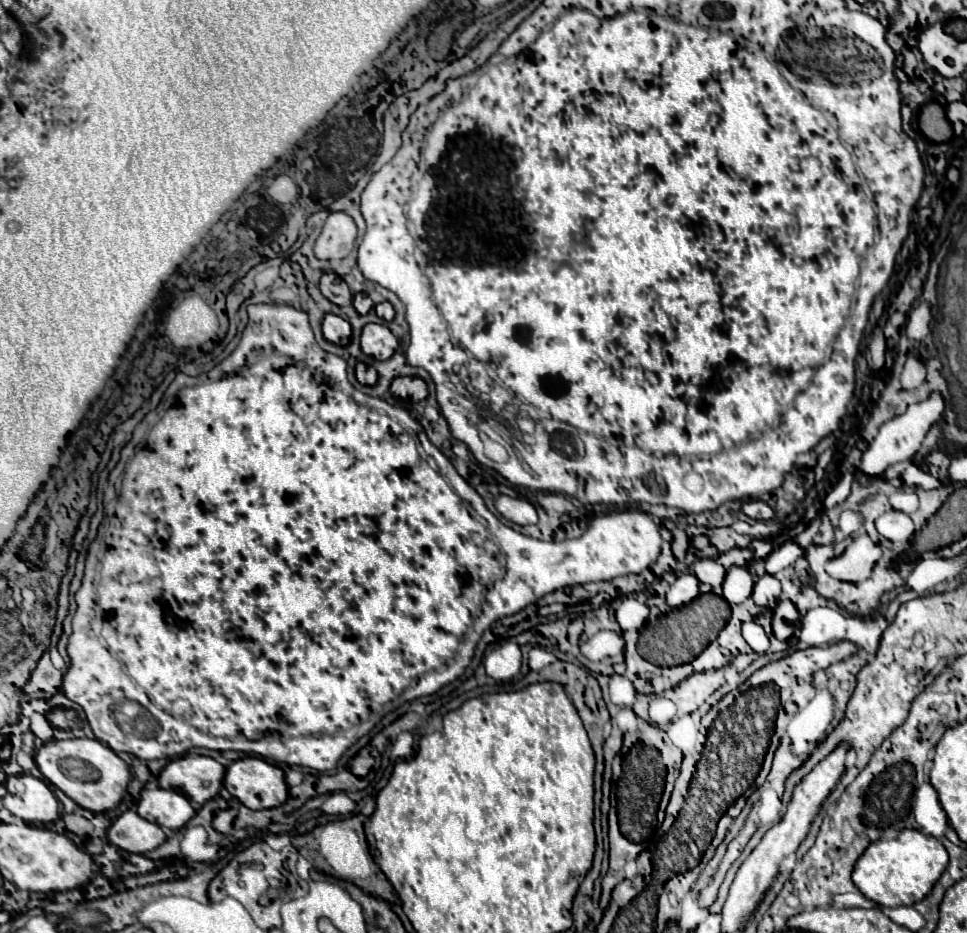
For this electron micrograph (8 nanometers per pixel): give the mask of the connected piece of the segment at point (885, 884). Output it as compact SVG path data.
M904 829L896 839L878 839L868 845L864 855L856 861L852 881L862 895L880 907L914 905L928 895L936 879L948 867L948 853L944 845L916 829Z

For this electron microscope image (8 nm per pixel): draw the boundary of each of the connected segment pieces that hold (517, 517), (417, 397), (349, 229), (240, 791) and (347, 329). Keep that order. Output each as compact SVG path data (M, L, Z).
M500 495L494 501L496 509L502 513L502 517L506 517L508 521L516 523L516 525L534 525L538 523L538 513L534 509L532 503L522 501L522 499L514 499L508 495Z
M396 377L392 381L390 391L396 397L400 397L402 401L416 403L416 401L422 401L426 397L426 383L420 377Z
M332 211L316 239L314 253L318 259L342 259L350 255L356 239L356 223L344 211Z
M244 757L226 767L224 787L248 809L278 807L288 799L284 771L260 757Z
M328 313L322 321L322 331L324 331L324 337L330 341L330 343L336 343L336 345L346 345L350 343L350 335L352 335L352 327L346 319L334 315L334 313Z

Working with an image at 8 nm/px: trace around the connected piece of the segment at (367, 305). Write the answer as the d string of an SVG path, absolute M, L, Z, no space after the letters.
M356 293L354 299L352 299L352 305L354 305L354 309L356 309L360 315L366 315L366 313L374 307L372 299L370 299L366 293Z

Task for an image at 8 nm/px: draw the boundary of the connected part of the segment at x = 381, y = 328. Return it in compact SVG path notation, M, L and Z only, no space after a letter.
M368 323L362 329L362 351L374 359L390 359L394 351L398 349L398 339L392 335L392 331L386 325Z

